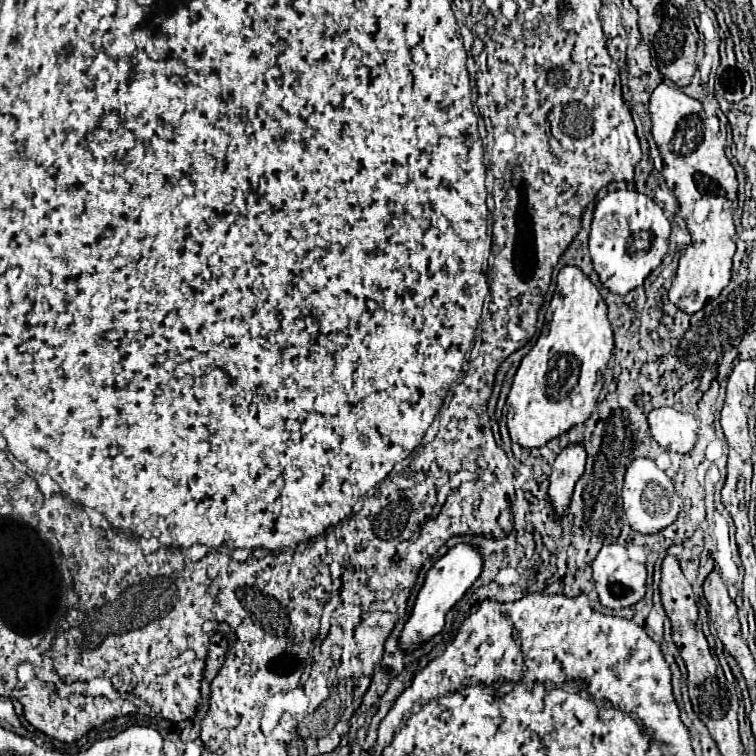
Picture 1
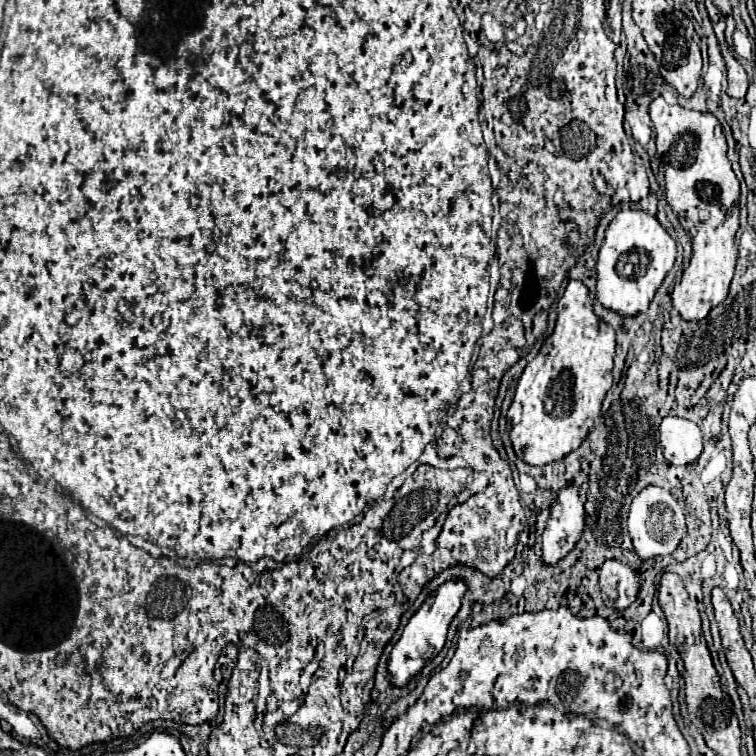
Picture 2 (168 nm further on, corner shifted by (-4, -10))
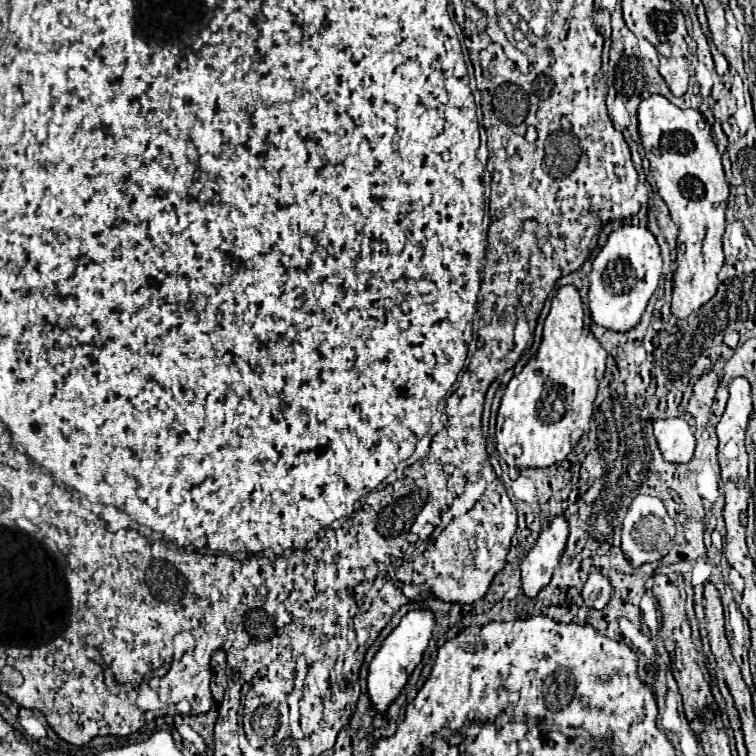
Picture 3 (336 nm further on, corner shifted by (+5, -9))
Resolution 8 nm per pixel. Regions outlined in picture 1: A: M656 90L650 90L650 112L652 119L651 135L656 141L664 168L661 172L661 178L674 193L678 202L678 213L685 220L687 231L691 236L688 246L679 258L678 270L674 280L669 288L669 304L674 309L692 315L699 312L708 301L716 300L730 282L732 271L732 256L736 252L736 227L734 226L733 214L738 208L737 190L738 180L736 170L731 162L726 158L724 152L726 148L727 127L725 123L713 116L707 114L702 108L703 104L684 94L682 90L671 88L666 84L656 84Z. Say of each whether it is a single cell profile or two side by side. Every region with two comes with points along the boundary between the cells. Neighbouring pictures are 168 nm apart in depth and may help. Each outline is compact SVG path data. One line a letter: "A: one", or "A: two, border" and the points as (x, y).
A: one

